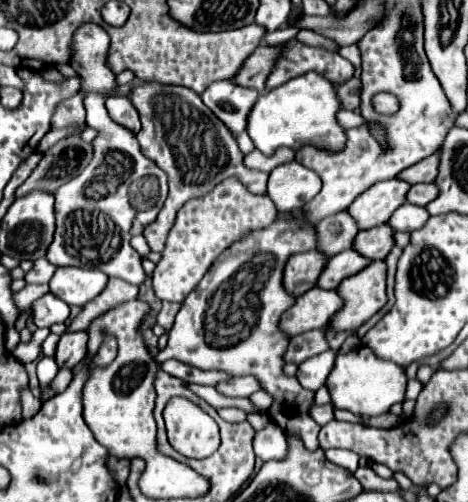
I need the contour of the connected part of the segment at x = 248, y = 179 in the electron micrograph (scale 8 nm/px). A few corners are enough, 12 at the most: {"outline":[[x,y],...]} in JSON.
{"outline":[[137,82],[141,152],[169,176],[143,236],[161,252],[179,208],[229,176],[265,194],[229,128],[185,86]]}

